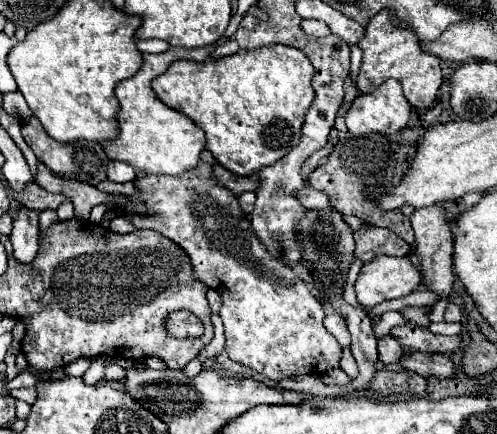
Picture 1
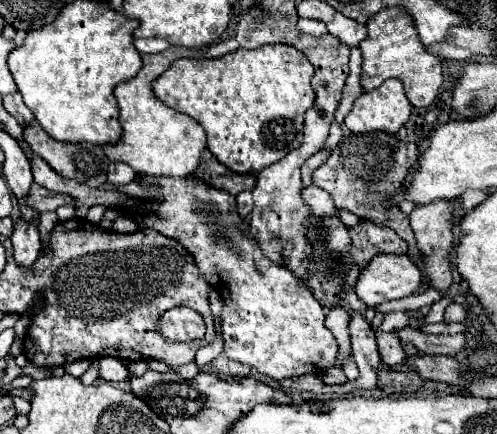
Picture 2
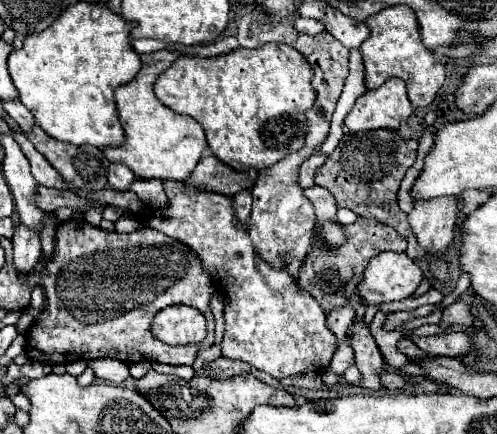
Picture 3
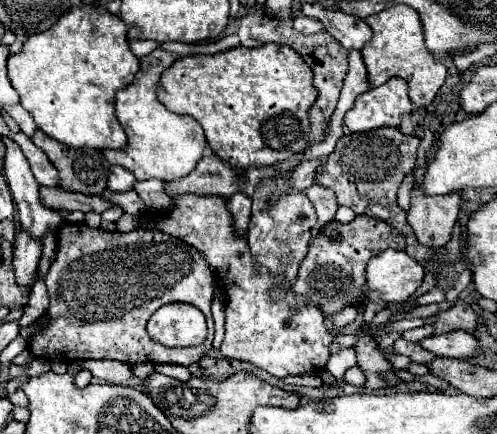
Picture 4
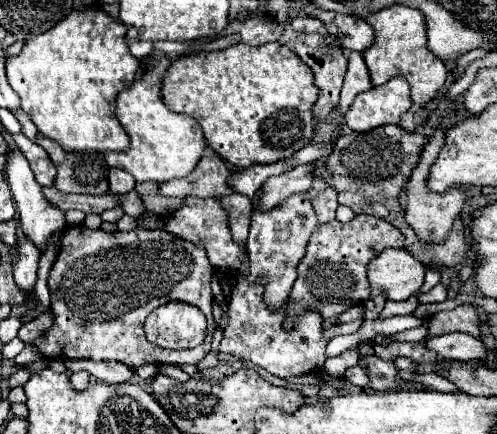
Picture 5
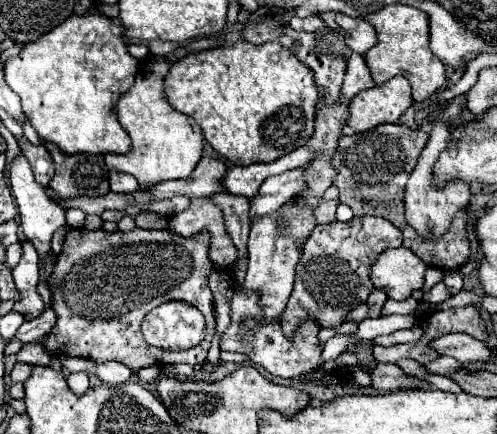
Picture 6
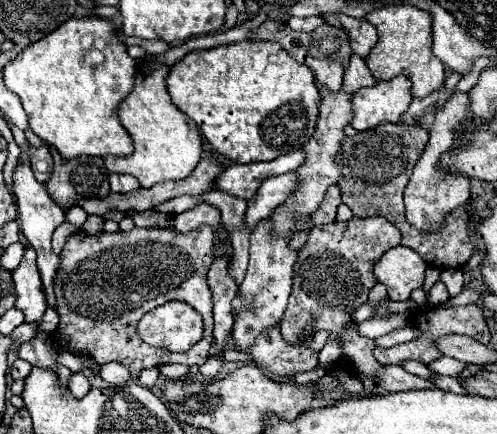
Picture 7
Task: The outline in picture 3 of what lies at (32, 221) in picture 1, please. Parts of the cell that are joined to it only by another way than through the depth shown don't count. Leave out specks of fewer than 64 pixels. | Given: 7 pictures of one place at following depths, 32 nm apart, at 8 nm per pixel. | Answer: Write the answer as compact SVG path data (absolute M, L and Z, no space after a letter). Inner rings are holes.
M20 224L20 226L16 226L16 232L12 236L12 246L14 246L16 268L22 274L28 274L42 256L40 238L36 236L36 232L28 232L28 228L24 228L24 224Z

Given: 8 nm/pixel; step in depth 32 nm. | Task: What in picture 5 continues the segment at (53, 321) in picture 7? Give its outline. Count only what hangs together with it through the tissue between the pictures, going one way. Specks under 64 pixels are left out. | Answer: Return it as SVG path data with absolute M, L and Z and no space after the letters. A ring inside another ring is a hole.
M44 312L42 316L38 316L36 320L28 322L26 326L20 328L18 332L18 338L22 338L26 344L32 344L38 336L42 336L48 328L52 326L52 314L50 312Z

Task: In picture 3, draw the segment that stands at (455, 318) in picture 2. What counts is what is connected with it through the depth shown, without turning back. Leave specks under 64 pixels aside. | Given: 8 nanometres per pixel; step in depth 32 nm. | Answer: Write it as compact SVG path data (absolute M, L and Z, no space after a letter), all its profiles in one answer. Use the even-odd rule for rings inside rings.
M454 302L450 304L444 314L442 314L442 322L440 326L450 326L450 324L464 324L464 326L472 326L472 314L470 314L470 306L464 302Z

